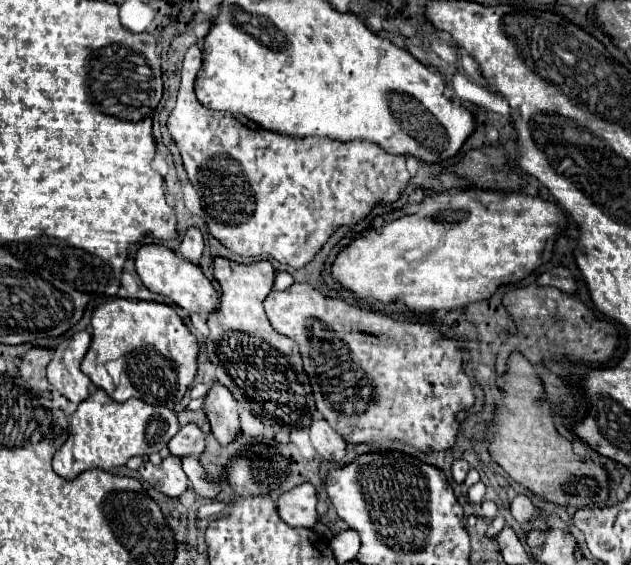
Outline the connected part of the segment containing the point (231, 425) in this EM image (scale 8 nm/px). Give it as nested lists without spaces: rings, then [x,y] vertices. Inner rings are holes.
[[[213,381],[205,395],[205,413],[211,423],[211,433],[215,435],[215,439],[221,445],[233,441],[233,437],[239,431],[239,413],[231,391],[219,381]]]

